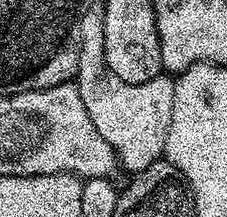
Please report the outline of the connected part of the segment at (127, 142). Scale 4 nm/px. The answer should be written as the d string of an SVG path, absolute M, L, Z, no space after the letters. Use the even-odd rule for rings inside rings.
M99 25L82 26L79 40L79 61L75 86L87 105L95 129L99 129L103 141L111 145L117 154L117 162L129 173L147 169L165 153L165 142L171 125L171 113L175 105L174 80L162 73L145 84L127 84L108 68L104 59L103 29Z

